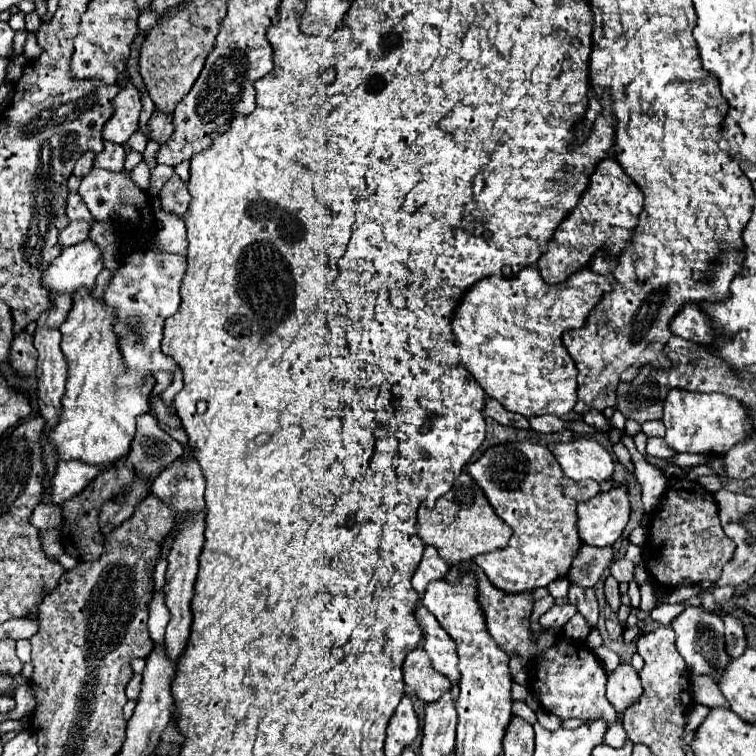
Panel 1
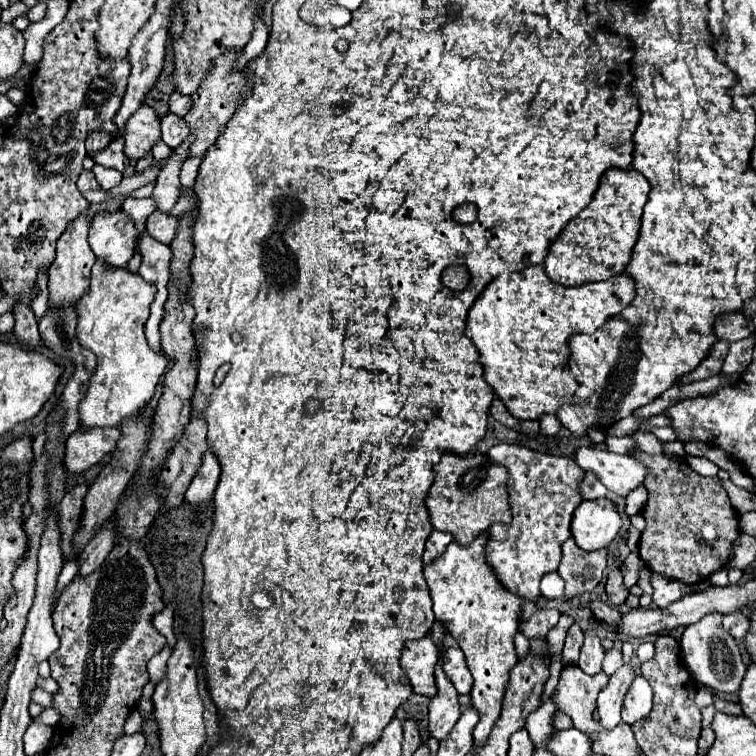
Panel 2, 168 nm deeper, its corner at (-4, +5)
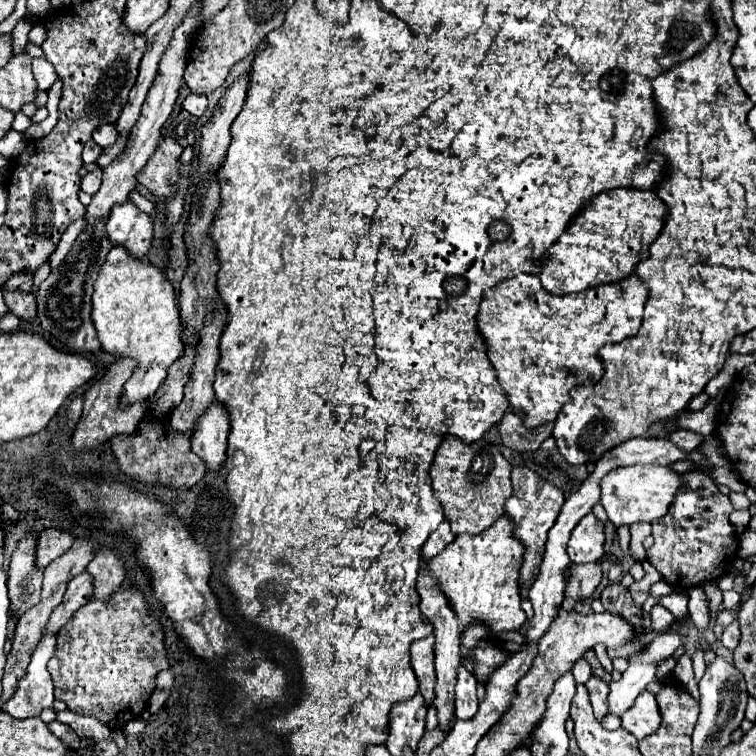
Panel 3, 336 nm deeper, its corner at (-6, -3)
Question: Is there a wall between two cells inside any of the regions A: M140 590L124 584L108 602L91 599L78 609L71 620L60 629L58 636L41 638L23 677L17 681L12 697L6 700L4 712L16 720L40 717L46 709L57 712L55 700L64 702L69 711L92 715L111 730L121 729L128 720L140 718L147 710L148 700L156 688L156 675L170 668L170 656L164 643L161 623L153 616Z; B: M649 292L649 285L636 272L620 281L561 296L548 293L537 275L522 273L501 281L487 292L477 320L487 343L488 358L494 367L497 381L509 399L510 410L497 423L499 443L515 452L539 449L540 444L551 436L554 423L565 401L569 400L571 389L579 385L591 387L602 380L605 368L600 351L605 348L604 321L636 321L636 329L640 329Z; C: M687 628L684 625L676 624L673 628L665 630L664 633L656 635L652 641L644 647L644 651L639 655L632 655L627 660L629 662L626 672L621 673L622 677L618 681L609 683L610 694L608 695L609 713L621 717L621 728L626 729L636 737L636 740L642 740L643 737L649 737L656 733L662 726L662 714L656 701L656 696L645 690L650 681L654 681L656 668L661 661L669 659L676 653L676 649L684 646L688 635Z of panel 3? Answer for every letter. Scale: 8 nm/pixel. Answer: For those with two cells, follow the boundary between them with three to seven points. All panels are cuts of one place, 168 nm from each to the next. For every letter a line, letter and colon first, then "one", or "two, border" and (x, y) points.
A: two, border (56, 636), (55, 648), (46, 664), (54, 687), (53, 695), (55, 699)
B: two, border (510, 411), (517, 415), (527, 426), (535, 427), (549, 421), (553, 423)
C: two, border (644, 689), (632, 703), (621, 716)

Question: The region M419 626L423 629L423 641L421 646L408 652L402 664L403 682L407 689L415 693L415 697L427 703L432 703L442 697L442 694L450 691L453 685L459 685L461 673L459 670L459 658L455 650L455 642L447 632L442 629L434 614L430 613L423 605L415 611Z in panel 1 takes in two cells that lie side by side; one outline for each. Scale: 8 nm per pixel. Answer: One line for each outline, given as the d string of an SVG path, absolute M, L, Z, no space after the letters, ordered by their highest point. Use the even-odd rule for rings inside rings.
M419 605L415 615L419 626L423 629L421 646L428 653L432 667L443 674L452 685L459 685L461 673L454 640L442 629L434 614L430 613L425 606Z
M422 646L408 652L402 664L403 682L415 697L432 703L450 691L453 686L448 679L432 667L432 661Z

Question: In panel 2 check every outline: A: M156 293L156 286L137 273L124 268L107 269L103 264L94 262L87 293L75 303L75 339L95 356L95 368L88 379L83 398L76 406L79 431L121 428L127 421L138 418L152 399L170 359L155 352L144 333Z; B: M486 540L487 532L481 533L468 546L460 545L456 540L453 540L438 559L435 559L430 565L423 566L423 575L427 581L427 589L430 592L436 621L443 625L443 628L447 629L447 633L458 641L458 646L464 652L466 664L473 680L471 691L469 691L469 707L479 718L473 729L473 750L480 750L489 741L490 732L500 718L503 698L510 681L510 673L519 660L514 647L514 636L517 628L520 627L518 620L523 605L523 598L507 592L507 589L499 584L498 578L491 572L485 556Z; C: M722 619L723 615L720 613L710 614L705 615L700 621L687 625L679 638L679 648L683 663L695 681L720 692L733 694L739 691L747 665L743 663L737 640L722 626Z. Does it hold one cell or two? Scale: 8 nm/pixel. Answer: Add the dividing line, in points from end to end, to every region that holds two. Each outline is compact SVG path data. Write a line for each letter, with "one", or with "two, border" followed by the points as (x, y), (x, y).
A: one
B: one
C: one

